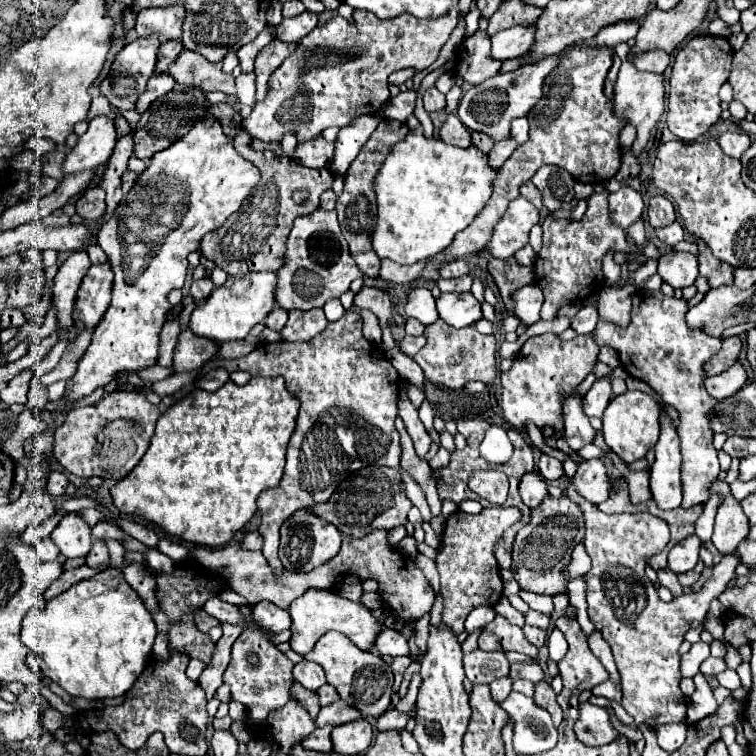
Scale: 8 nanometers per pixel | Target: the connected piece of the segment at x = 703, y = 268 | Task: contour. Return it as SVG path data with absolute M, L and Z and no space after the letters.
M699 241L699 273L709 281L711 289L717 289L721 285L733 285L733 267L717 261L717 257L713 257L703 241Z

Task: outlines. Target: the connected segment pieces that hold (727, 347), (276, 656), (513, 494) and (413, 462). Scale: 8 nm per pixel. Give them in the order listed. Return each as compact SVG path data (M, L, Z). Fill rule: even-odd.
M739 337L723 339L721 351L705 365L705 373L707 373L707 375L723 373L725 369L729 369L729 365L733 365L733 363L739 359L741 351L743 351L743 341L741 341Z
M249 627L247 631L243 631L235 645L233 645L233 653L231 653L231 663L223 673L223 683L231 687L231 695L233 701L243 703L247 711L247 717L253 721L255 731L261 735L265 731L265 721L269 711L283 707L289 701L289 689L293 683L293 675L291 675L293 663L273 647L273 643L269 641L269 637L265 637L265 633L261 633L261 629L257 627ZM253 651L261 657L261 665L255 667L247 661L247 653Z
M509 431L509 437L511 437L513 445L515 445L515 453L513 453L511 461L509 461L509 463L505 463L505 467L503 467L503 471L505 471L505 475L507 475L509 483L511 483L509 497L507 497L505 505L511 505L511 503L513 503L513 505L521 507L523 521L525 521L525 525L529 525L531 509L529 509L525 503L521 503L521 495L519 495L519 481L521 481L521 477L523 477L525 473L529 473L529 471L533 471L533 469L535 469L533 451L531 451L531 447L527 445L527 441L523 439L523 435L521 435L521 433L517 433L517 431Z
M400 417L395 420L395 426L401 433L401 445L403 445L403 455L401 455L401 469L407 471L423 489L427 503L431 509L433 517L437 517L441 513L441 499L437 493L437 481L433 481L433 471L429 467L429 463L421 457L417 457L415 449L413 449L413 441L411 437L405 433L405 426Z

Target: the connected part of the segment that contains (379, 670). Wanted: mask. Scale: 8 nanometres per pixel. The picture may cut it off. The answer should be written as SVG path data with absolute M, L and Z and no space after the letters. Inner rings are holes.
M337 631L325 633L315 643L315 649L305 655L305 659L321 665L325 671L327 683L337 689L341 699L361 709L363 717L379 717L391 707L391 693L393 693L391 667L377 653L363 651L357 645L353 645L343 633L337 633Z

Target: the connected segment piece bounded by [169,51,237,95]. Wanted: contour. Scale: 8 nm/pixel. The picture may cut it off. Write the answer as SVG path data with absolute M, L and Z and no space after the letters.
M183 51L169 67L169 73L179 85L185 87L201 87L203 91L223 91L229 95L237 91L235 77L225 73L221 63L211 63L193 51Z

